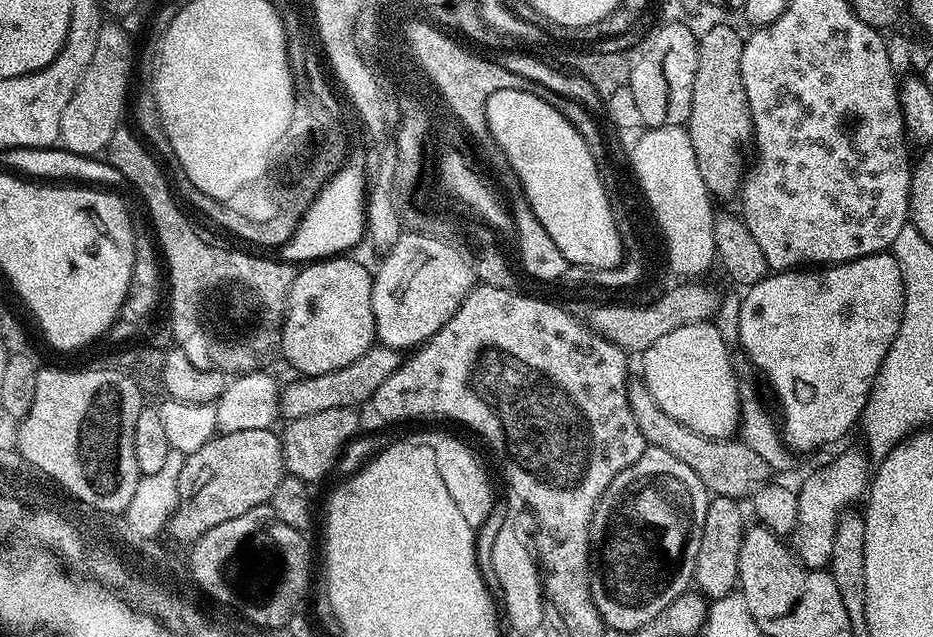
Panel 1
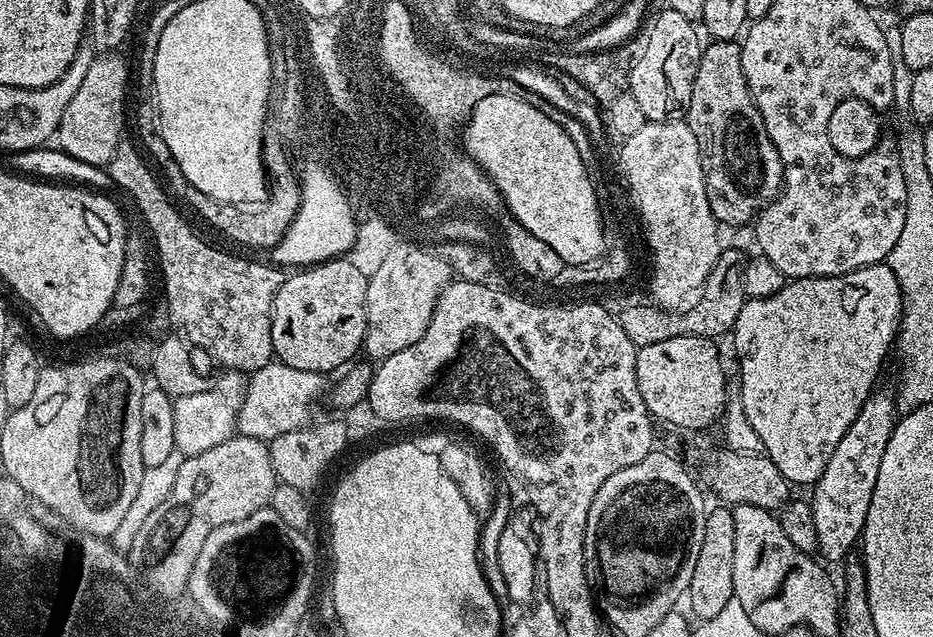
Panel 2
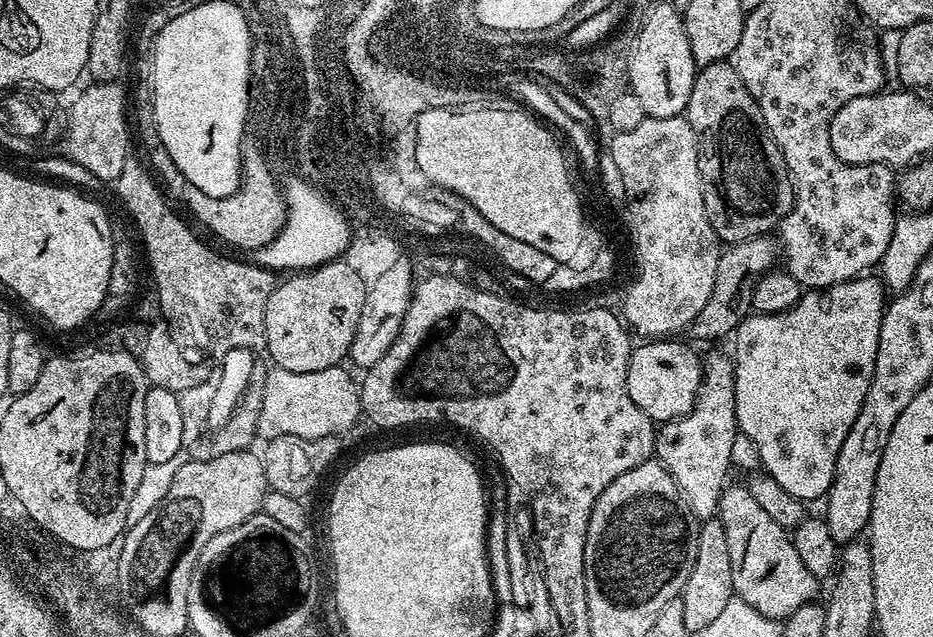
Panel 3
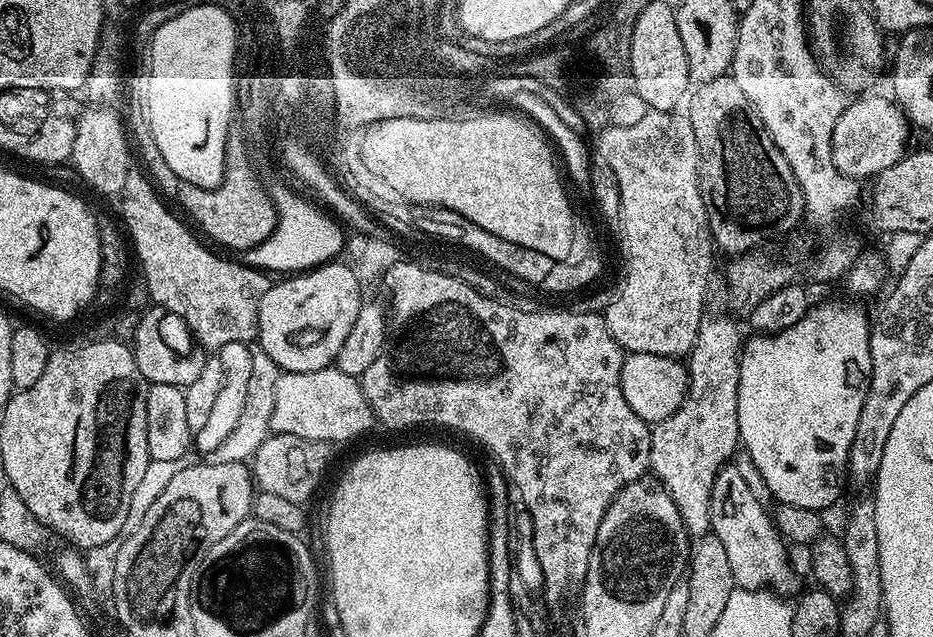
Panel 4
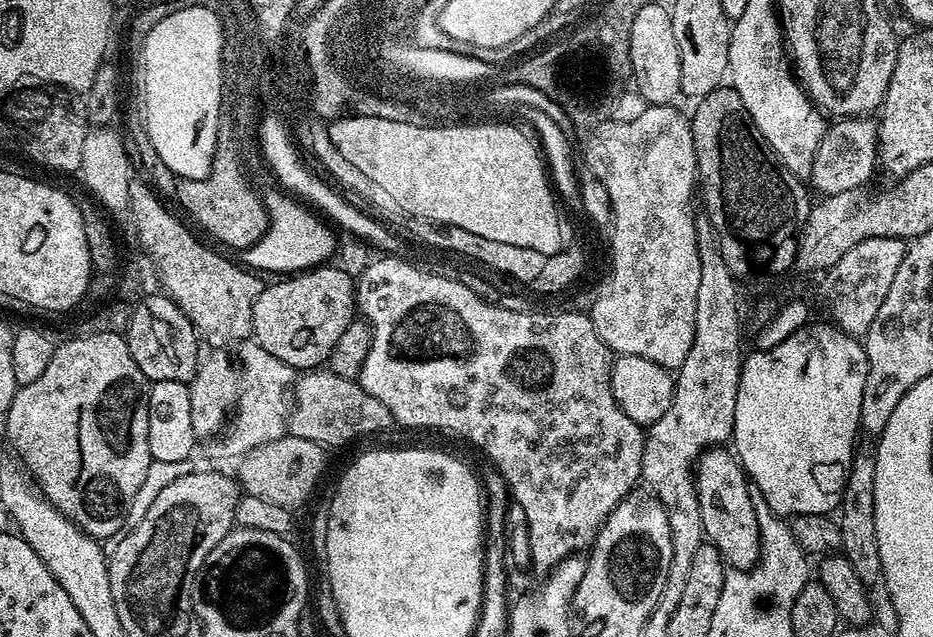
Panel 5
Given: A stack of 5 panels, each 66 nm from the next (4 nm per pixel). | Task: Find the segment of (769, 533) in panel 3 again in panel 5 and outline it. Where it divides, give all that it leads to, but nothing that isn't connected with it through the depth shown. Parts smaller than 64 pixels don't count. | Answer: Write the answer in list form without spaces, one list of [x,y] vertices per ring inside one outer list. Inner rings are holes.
[[[717,446],[700,457],[694,475],[705,537],[716,545],[729,565],[740,570],[751,568],[759,561],[762,541],[760,523],[750,502],[750,481],[744,474],[744,467],[727,447]]]

